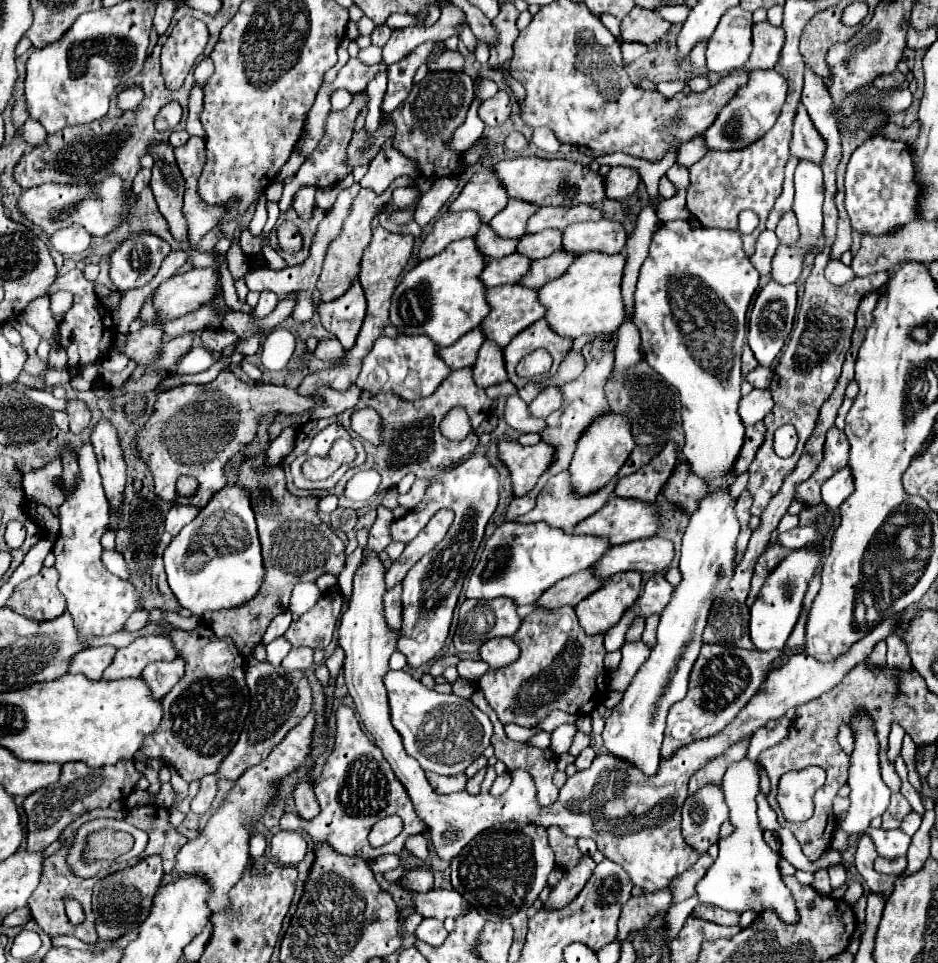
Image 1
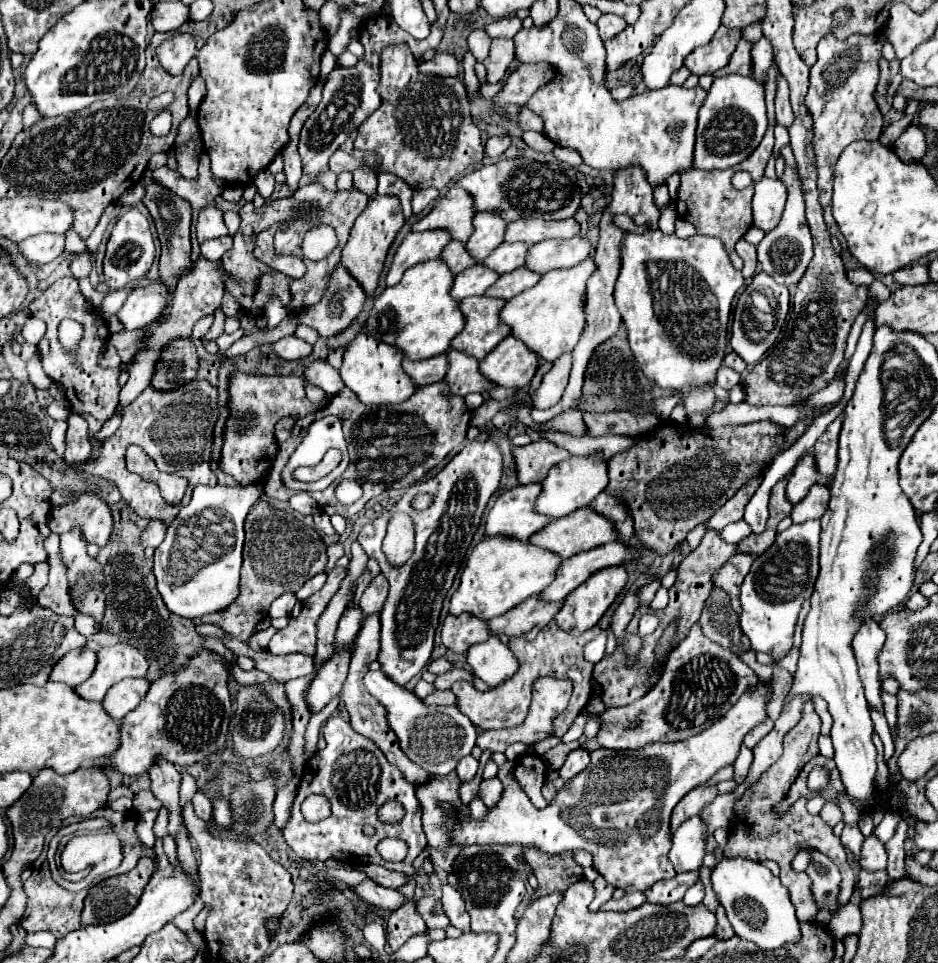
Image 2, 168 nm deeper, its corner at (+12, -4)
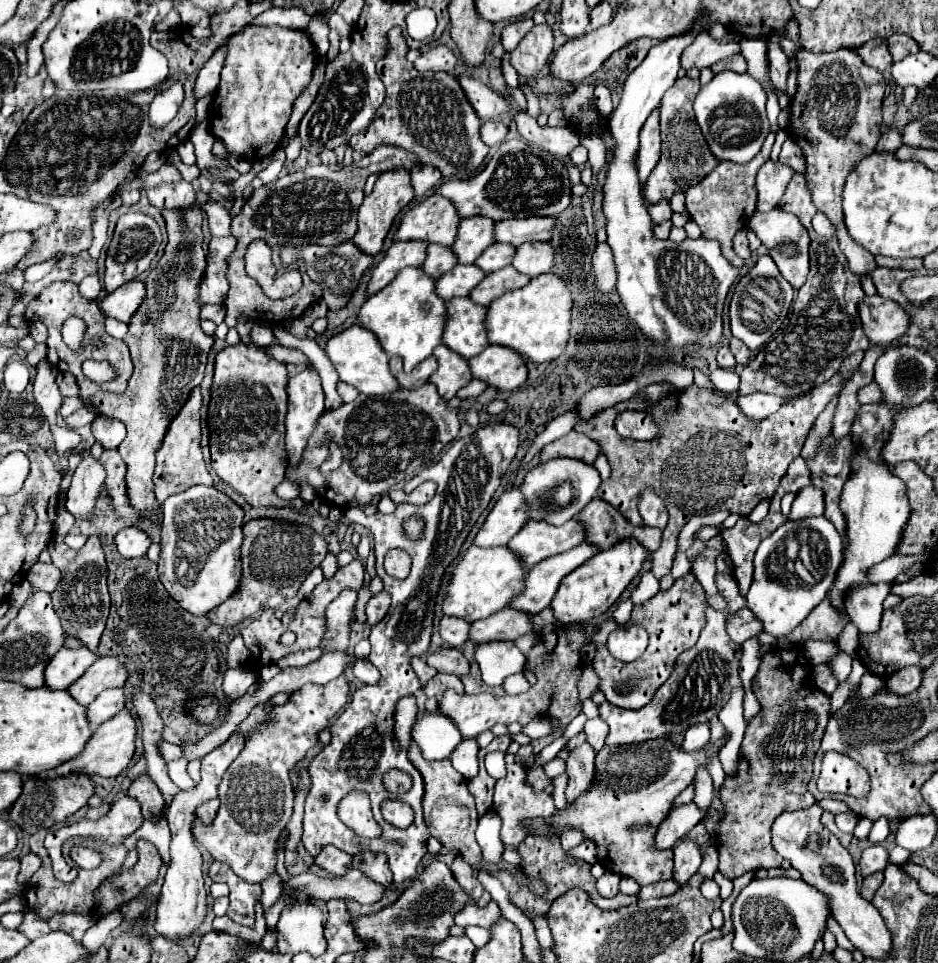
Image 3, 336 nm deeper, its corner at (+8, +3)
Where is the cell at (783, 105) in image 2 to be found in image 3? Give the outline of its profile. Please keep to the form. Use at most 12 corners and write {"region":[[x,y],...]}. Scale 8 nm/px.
{"region":[[766,43],[770,81],[786,89],[788,57],[778,43]]}

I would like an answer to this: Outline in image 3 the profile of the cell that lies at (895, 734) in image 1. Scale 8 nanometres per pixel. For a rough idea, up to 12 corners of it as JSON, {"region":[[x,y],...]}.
{"region":[[894,582],[856,585],[844,609],[860,633],[880,627]]}

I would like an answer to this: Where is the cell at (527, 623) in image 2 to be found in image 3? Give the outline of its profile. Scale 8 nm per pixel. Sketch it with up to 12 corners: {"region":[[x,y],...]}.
{"region":[[504,607],[472,623],[474,645],[514,641],[532,631],[530,615]]}

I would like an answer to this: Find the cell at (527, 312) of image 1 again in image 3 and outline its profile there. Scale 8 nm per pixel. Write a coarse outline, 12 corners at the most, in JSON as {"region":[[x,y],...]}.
{"region":[[446,301],[442,343],[464,359],[488,347],[486,307]]}

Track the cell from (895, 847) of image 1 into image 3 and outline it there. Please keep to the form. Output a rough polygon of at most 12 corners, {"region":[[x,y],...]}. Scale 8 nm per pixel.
{"region":[[882,845],[864,849],[862,877],[884,871],[888,851]]}

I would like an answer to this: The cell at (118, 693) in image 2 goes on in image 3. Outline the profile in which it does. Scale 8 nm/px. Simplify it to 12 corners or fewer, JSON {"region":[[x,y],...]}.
{"region":[[106,689],[88,705],[92,727],[124,709],[124,689]]}

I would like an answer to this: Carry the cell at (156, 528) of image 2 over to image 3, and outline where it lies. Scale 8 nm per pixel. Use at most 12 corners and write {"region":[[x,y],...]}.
{"region":[[138,527],[114,535],[116,551],[126,559],[146,555],[150,535]]}

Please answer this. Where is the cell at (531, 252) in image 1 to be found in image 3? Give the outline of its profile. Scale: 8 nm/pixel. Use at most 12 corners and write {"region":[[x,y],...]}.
{"region":[[492,243],[474,263],[488,275],[510,265],[514,247]]}

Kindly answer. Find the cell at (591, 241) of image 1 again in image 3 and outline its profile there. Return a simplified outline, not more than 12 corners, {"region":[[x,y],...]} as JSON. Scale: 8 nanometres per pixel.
{"region":[[548,243],[516,247],[512,267],[528,277],[548,273]]}

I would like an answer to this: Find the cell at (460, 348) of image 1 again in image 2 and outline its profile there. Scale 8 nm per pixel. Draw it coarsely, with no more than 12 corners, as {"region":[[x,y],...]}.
{"region":[[448,354],[428,360],[404,358],[404,370],[418,386],[440,382]]}

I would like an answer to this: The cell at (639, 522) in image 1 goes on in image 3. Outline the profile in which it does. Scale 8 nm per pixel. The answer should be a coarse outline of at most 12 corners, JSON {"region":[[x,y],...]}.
{"region":[[576,519],[526,521],[510,539],[524,569],[584,541]]}

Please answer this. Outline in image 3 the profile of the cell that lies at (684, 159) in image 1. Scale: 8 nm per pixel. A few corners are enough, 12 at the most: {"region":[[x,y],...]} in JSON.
{"region":[[654,203],[648,207],[652,225],[670,221],[670,203]]}

